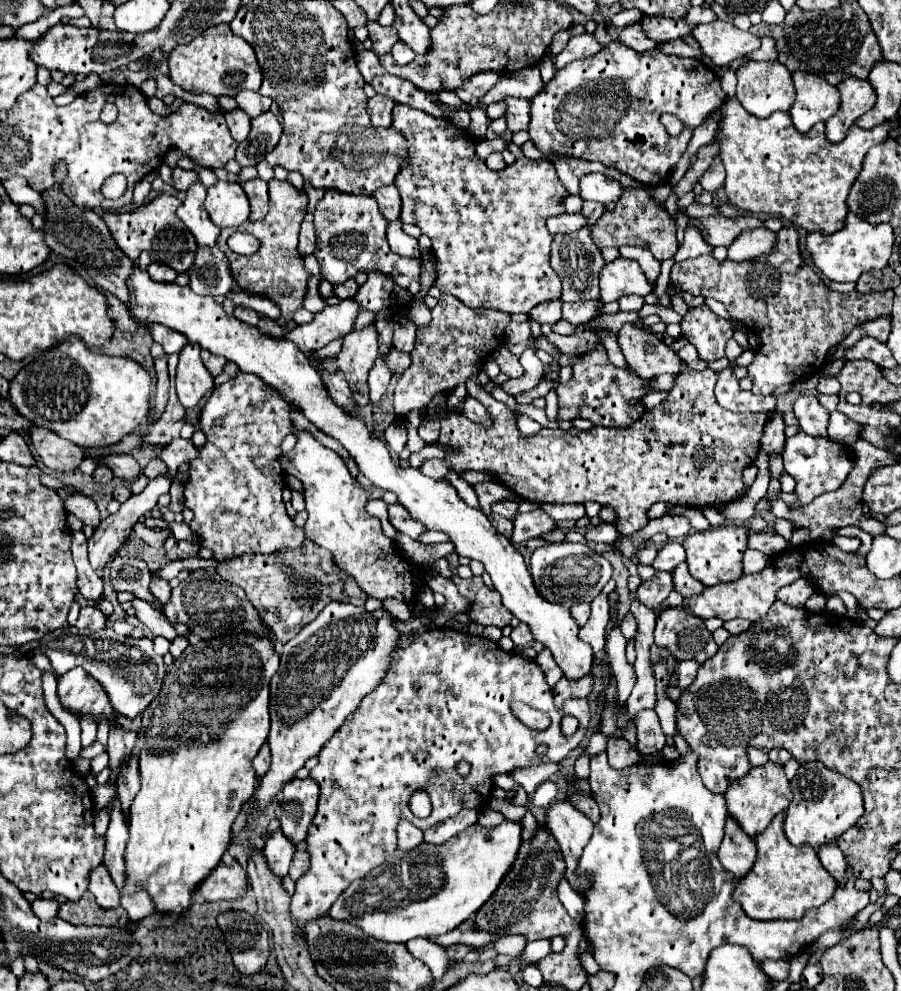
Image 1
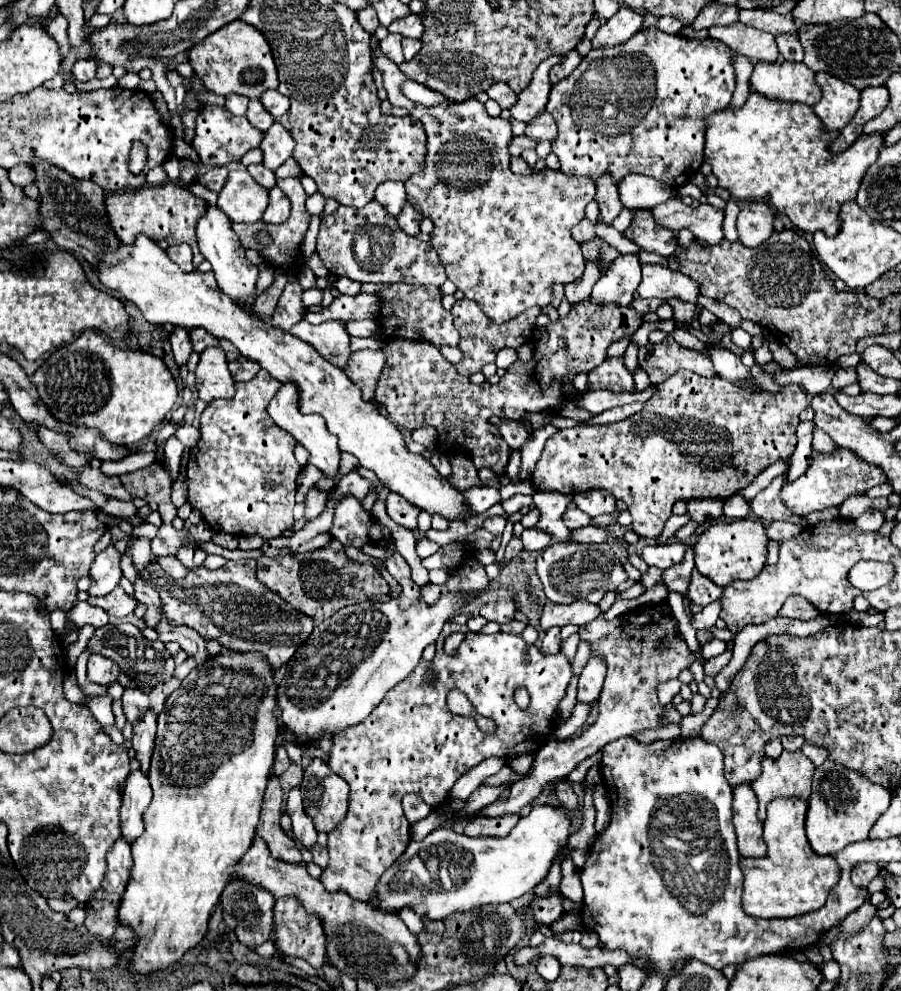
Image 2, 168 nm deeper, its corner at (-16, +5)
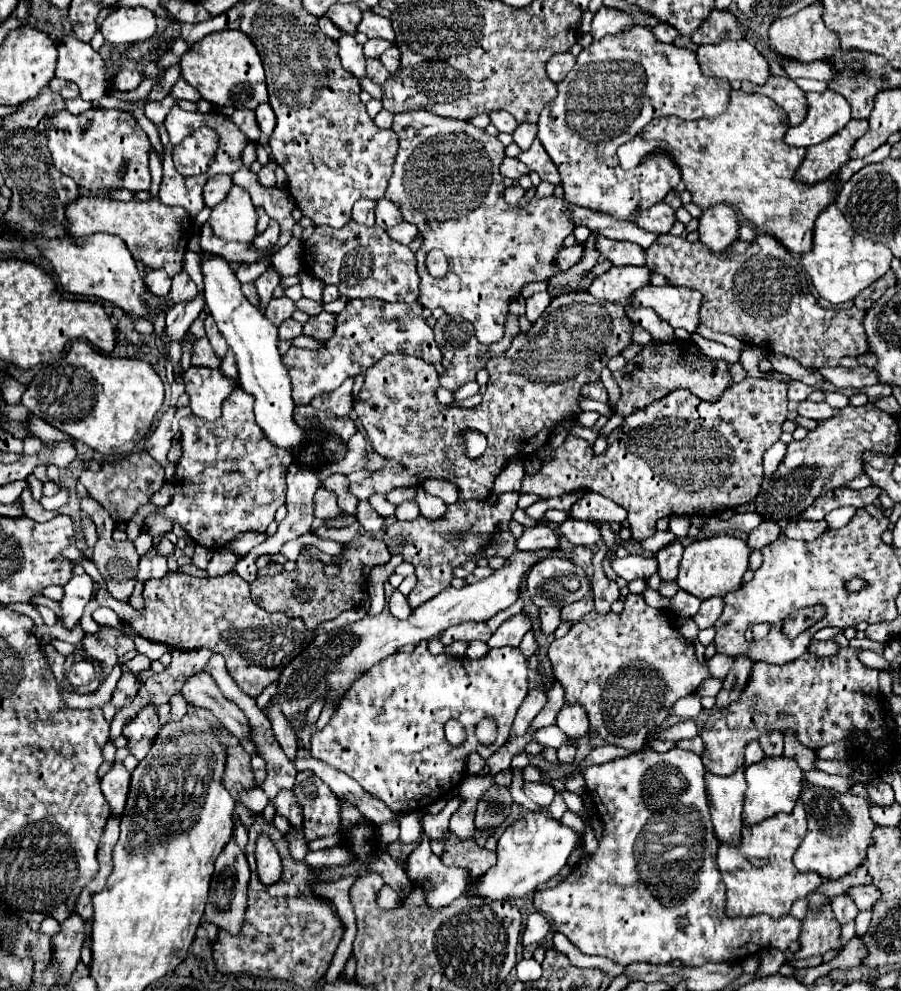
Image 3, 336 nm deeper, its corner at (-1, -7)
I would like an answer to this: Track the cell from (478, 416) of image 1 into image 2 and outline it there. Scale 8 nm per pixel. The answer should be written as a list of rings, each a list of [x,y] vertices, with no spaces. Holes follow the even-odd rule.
[[[494,416],[492,418],[492,424],[496,424],[500,428],[500,434],[502,438],[508,442],[508,446],[512,450],[520,450],[520,446],[524,446],[524,442],[530,438],[532,430],[526,428],[522,422],[514,422],[514,420],[504,420],[504,418],[498,418]]]

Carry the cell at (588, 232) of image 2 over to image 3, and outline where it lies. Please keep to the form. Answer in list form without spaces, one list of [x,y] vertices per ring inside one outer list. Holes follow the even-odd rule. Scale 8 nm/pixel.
[[[581,244],[561,248],[559,254],[557,254],[557,264],[561,266],[561,270],[567,270],[569,266],[575,266],[581,260],[581,252],[583,252]]]

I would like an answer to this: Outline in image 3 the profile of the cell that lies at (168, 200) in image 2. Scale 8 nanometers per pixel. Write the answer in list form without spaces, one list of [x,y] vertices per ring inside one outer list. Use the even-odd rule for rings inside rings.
[[[81,196],[77,202],[69,204],[69,222],[73,222],[69,228],[73,230],[73,238],[87,238],[97,232],[115,234],[125,240],[135,260],[145,262],[149,268],[165,268],[171,278],[183,270],[183,254],[195,234],[189,212],[181,206],[163,206],[159,198],[121,202],[113,198]]]

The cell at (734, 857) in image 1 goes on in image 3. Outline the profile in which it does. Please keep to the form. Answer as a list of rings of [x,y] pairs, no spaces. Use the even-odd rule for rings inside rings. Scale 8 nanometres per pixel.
[[[741,770],[731,776],[705,774],[705,782],[711,802],[711,820],[719,842],[739,846],[743,830],[741,810],[747,790],[745,774]]]

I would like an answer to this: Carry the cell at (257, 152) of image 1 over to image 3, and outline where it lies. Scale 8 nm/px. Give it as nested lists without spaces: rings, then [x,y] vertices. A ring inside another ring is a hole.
[[[269,160],[265,166],[261,166],[261,170],[259,170],[259,182],[263,184],[263,186],[275,186],[275,168],[277,168],[279,164],[275,162],[275,160]]]

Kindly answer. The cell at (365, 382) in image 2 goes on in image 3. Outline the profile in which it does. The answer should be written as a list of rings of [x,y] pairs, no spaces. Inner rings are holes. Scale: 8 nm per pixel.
[[[347,378],[339,388],[313,398],[311,406],[315,410],[323,410],[333,416],[349,416],[353,408],[353,382],[355,378]]]

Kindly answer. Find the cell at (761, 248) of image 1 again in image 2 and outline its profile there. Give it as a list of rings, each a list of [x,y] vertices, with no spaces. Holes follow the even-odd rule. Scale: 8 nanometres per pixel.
[[[764,202],[746,204],[736,218],[736,230],[740,242],[748,248],[760,246],[772,236],[774,232],[772,222],[774,222],[774,214],[768,204]]]

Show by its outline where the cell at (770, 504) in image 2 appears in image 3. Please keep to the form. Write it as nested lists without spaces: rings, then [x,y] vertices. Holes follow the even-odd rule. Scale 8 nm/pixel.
[[[769,520],[769,522],[763,522],[763,524],[759,524],[755,530],[751,530],[751,532],[749,532],[747,544],[749,544],[751,548],[761,548],[761,546],[765,546],[765,544],[769,544],[769,542],[777,540],[777,538],[779,538],[779,534],[781,534],[779,524]]]

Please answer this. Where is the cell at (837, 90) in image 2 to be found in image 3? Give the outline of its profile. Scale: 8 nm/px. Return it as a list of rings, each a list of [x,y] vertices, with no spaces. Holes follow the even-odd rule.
[[[833,90],[807,92],[807,102],[807,118],[801,124],[789,128],[785,134],[785,142],[791,146],[809,148],[819,144],[837,134],[851,120],[849,102]]]

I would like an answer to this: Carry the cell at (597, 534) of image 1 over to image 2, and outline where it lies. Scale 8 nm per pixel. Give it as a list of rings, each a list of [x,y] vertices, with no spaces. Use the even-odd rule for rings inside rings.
[[[584,526],[580,530],[572,530],[572,540],[584,544],[600,544],[606,542],[606,538],[608,538],[606,528],[598,528],[598,526]]]

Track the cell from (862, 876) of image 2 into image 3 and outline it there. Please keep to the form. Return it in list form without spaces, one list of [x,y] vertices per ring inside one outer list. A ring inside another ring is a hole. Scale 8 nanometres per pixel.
[[[843,892],[831,900],[831,910],[841,924],[847,924],[849,920],[853,920],[859,914],[857,906],[853,904],[853,898],[847,892]]]

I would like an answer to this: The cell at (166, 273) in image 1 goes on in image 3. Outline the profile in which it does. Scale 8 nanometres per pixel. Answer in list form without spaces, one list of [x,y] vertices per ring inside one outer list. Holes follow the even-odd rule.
[[[163,268],[151,270],[151,272],[145,276],[145,284],[147,284],[149,290],[153,290],[153,294],[157,294],[157,296],[165,296],[165,294],[171,290],[171,278],[167,276],[167,272],[165,272]]]

